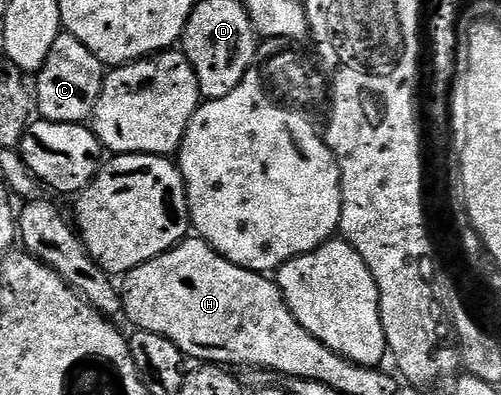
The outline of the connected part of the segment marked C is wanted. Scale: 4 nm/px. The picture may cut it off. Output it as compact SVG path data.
M58 35L55 45L51 45L47 53L44 65L35 75L35 107L40 118L56 123L85 123L97 106L106 74L106 68L95 57L95 53L87 49L87 45L83 45L74 35Z

